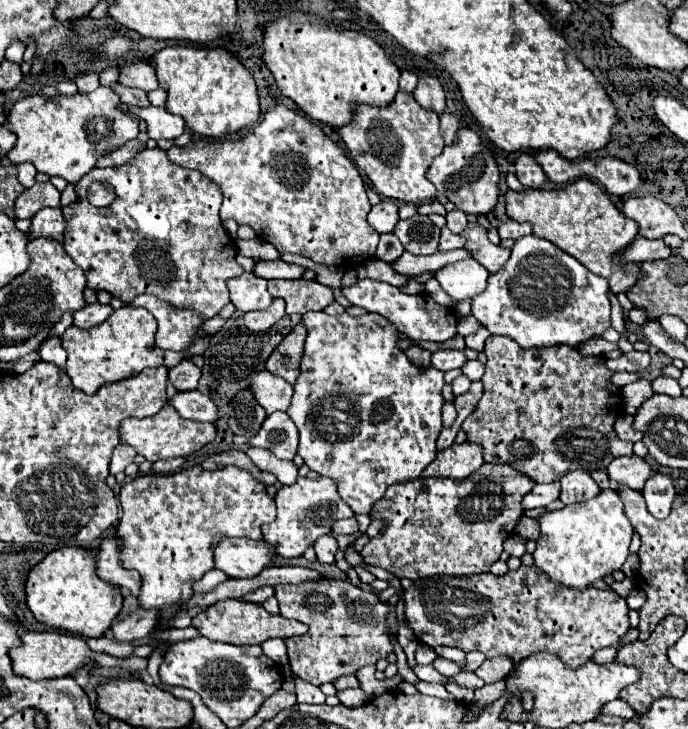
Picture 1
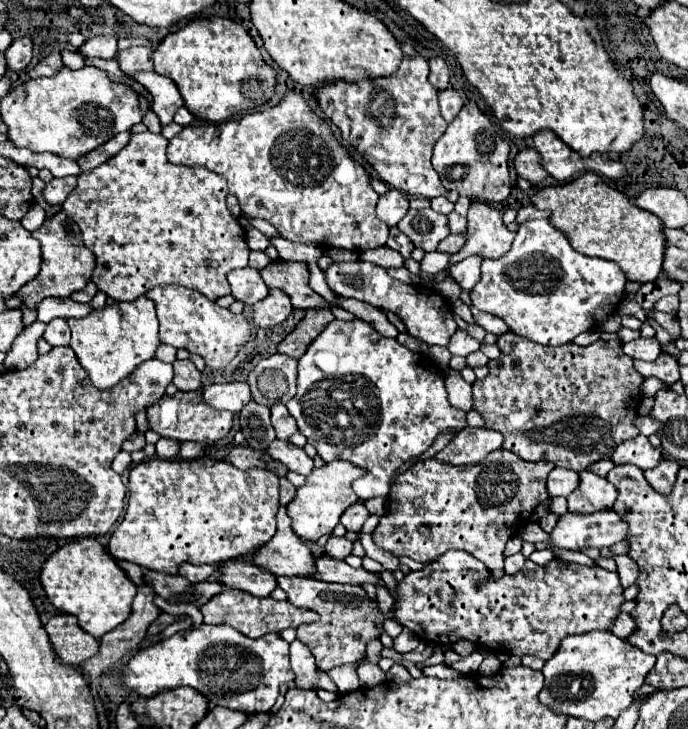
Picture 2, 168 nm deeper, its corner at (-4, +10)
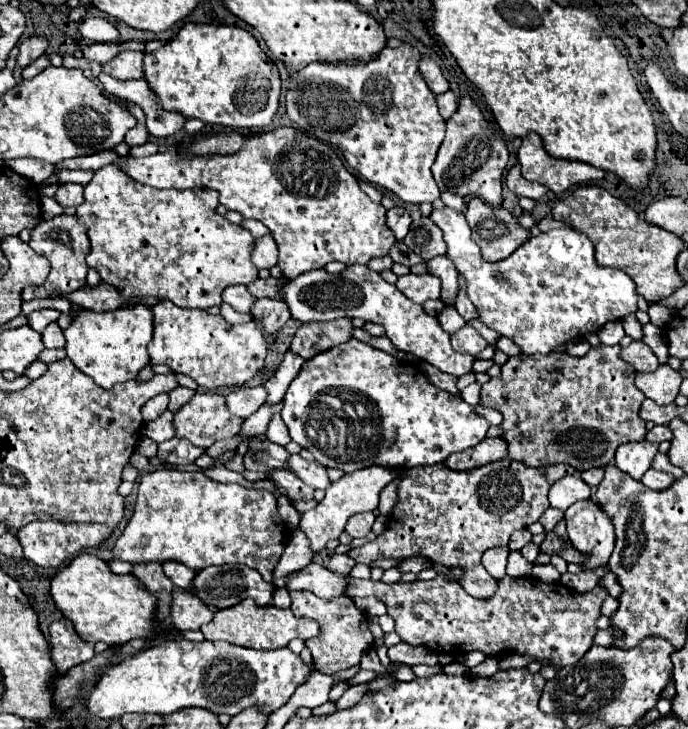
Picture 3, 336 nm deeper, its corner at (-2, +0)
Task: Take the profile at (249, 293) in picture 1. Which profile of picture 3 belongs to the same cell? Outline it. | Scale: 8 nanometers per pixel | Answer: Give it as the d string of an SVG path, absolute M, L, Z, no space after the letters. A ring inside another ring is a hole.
M233 285L233 287L227 287L223 291L223 301L227 301L235 311L239 313L249 313L255 299L253 295L249 295L247 287L245 285Z

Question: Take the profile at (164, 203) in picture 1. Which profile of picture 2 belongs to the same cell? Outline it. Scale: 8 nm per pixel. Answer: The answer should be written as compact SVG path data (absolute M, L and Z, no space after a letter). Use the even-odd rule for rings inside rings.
M151 131L135 133L131 143L93 171L81 173L71 195L61 209L79 225L81 239L87 249L95 253L97 265L91 281L115 301L133 301L155 285L183 285L217 301L229 295L227 273L245 267L249 261L249 247L245 229L225 205L227 181L207 167L175 165L167 159L167 139Z

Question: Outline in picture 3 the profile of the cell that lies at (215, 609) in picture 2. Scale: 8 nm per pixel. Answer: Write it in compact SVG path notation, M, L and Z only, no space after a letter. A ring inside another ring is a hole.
M245 599L235 607L217 611L213 621L201 627L201 631L209 641L229 641L233 645L251 647L251 649L279 649L279 647L287 647L291 639L307 641L311 637L317 637L319 623L307 617L295 617L291 609L279 609L273 605L257 607L251 599Z

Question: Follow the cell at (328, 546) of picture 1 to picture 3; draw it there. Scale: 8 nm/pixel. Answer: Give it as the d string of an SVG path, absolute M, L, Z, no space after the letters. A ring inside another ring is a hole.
M335 553L335 555L329 559L329 565L327 565L329 571L333 571L333 573L337 573L337 575L343 575L343 577L347 577L353 567L355 567L355 561L349 559L349 555L339 555L339 553Z

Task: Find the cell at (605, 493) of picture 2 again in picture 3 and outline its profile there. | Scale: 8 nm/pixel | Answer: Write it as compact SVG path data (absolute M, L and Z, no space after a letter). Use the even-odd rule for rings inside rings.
M587 499L567 509L565 521L569 541L579 553L587 555L587 559L581 563L583 571L605 567L615 543L613 525L609 523L607 515L591 499Z

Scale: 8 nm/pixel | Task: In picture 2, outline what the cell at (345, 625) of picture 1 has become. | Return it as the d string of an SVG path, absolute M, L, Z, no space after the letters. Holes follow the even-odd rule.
M277 577L277 583L287 593L291 605L321 615L319 621L297 627L297 639L311 649L321 671L327 673L339 665L359 663L365 657L367 643L381 637L385 615L381 613L379 603L371 599L361 585L323 583L311 577Z

